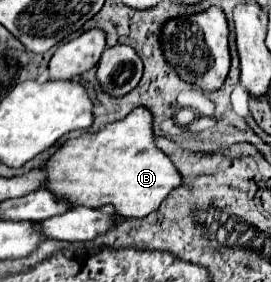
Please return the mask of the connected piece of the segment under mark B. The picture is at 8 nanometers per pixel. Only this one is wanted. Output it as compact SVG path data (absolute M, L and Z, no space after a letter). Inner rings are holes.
M137 106L123 120L109 122L97 132L65 140L45 166L49 170L47 188L69 198L73 206L99 208L113 204L117 214L125 218L143 218L151 214L185 182L175 162L157 148L153 114L145 106Z

